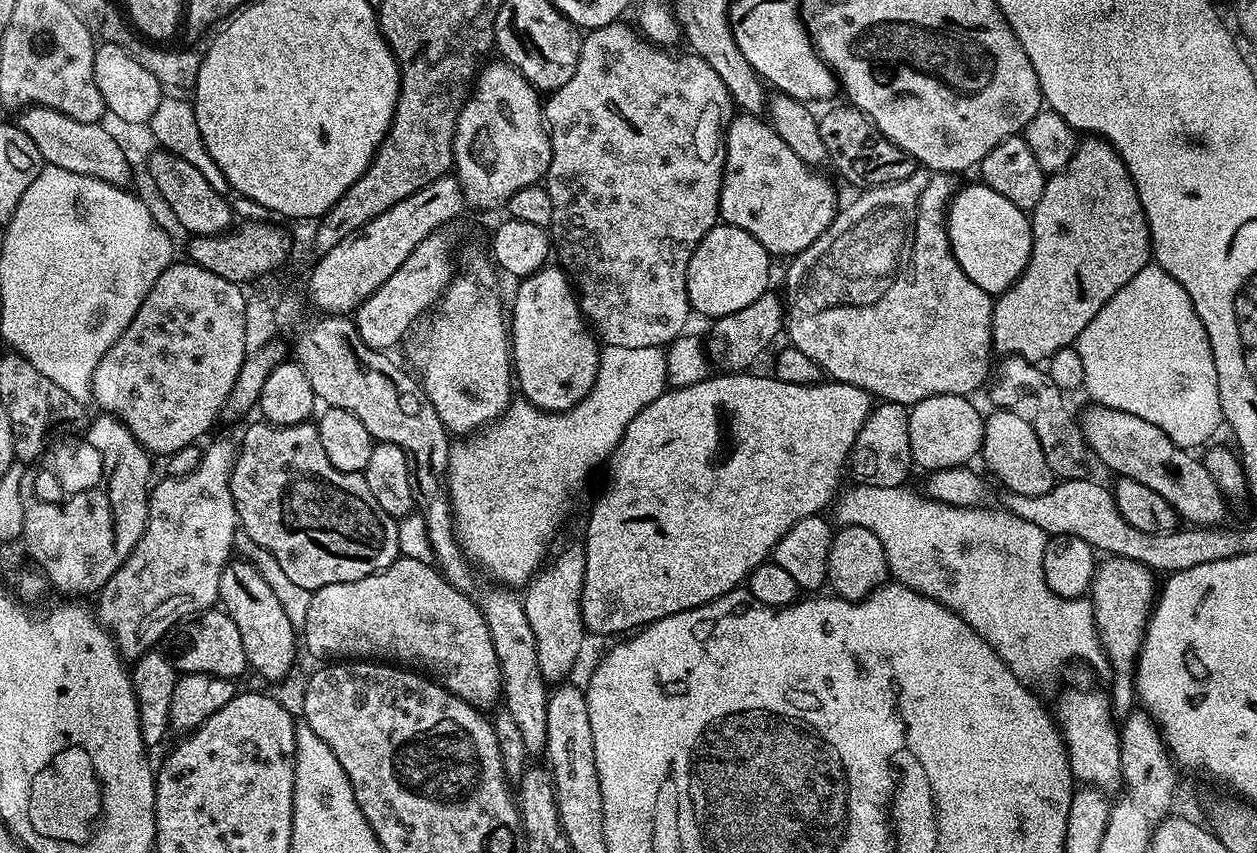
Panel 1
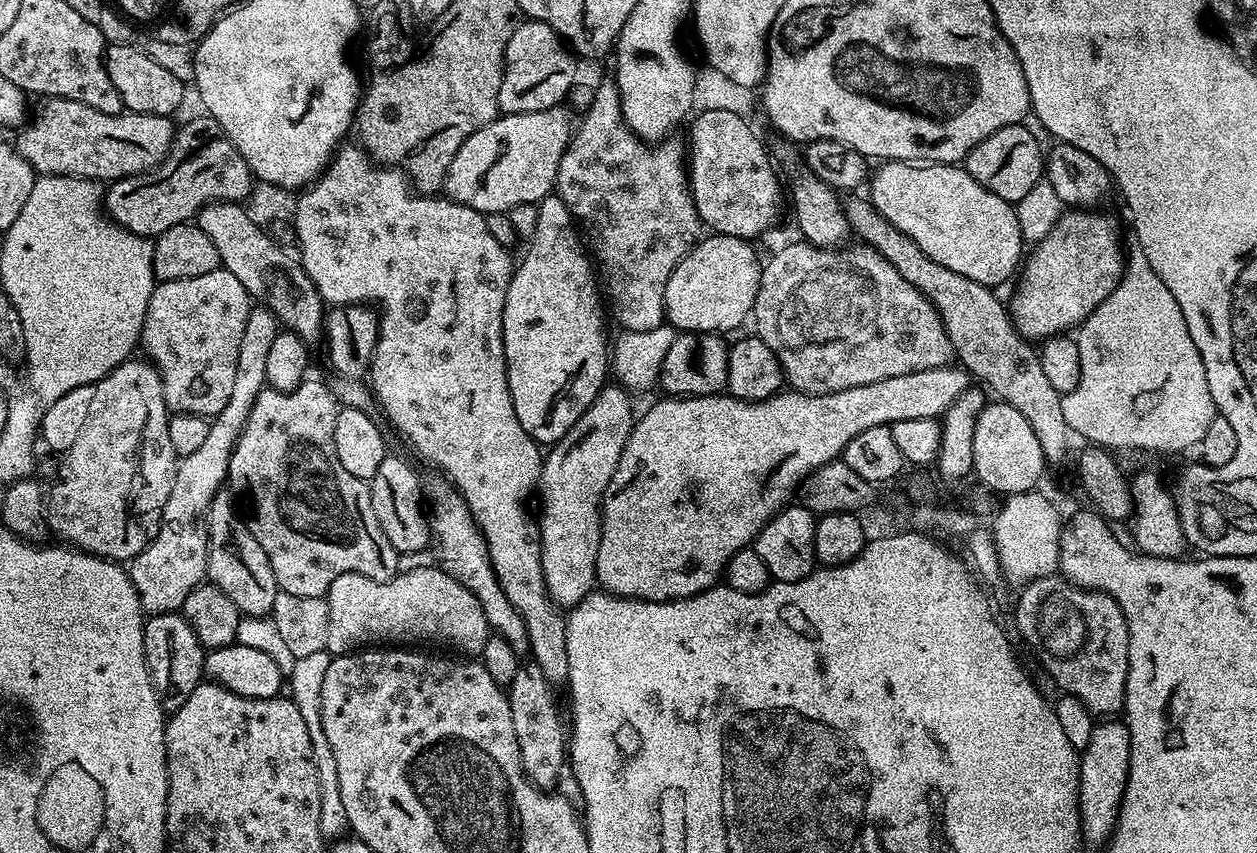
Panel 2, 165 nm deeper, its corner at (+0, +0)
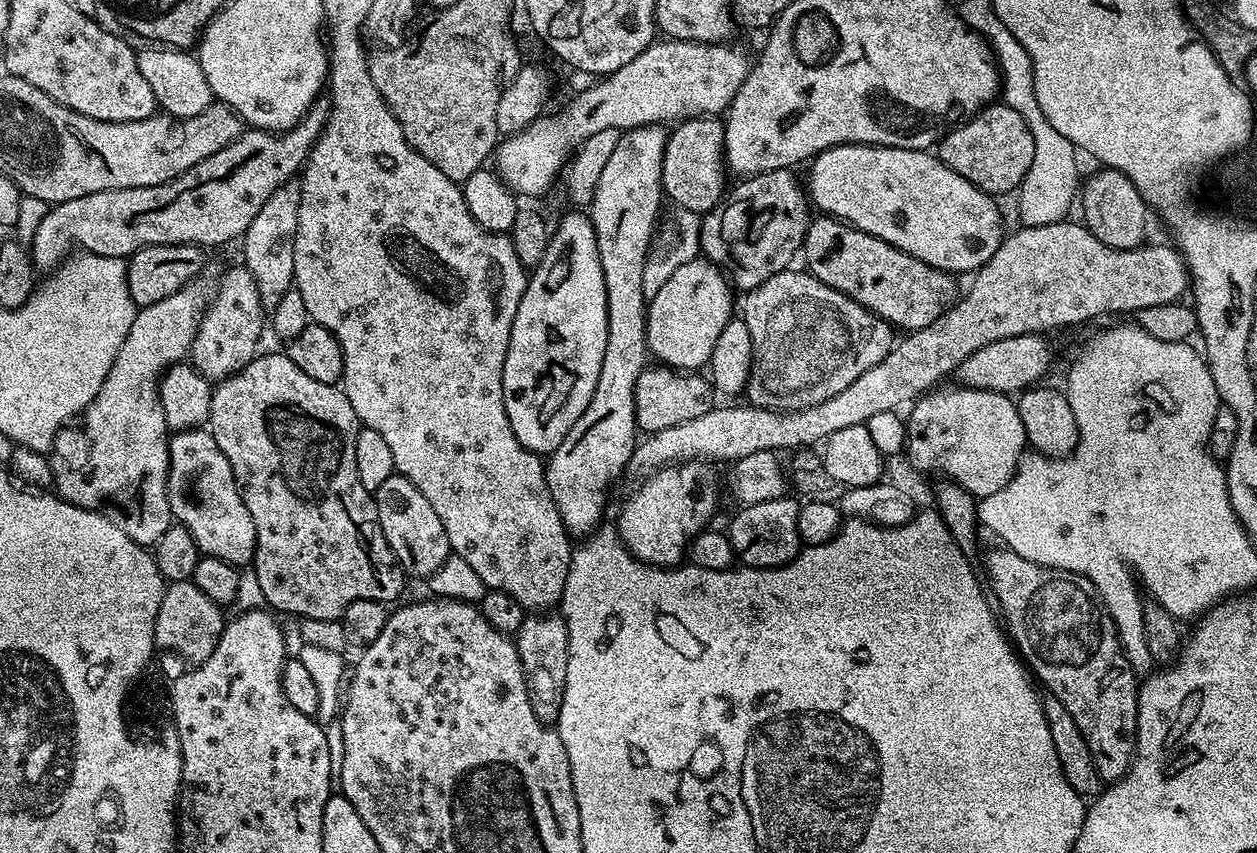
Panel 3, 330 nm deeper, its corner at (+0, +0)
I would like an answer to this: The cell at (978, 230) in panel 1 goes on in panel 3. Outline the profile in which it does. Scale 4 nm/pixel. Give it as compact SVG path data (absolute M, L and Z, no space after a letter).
M839 144L812 157L807 168L806 195L817 213L835 216L851 228L869 232L874 238L930 266L941 268L944 272L975 273L984 263L990 261L1006 232L1000 225L997 201L989 193L962 178L962 174L950 170L950 166L940 161L939 155L922 148L878 148L874 144Z

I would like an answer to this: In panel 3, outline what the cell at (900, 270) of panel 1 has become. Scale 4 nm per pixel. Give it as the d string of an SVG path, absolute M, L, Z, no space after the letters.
M785 270L774 274L762 286L747 289L744 296L742 319L752 339L752 369L746 389L747 403L753 408L771 408L778 412L796 412L799 408L818 406L826 398L834 398L854 382L854 378L866 374L870 366L878 366L886 358L894 343L891 324L874 315L854 298L826 286L807 270Z

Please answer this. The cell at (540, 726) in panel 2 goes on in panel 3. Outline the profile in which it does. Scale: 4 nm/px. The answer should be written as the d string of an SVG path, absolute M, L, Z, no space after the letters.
M528 614L522 626L514 634L518 658L522 662L522 670L526 678L526 690L530 694L530 706L534 706L534 714L542 723L555 725L560 718L560 707L566 690L566 670L568 669L568 624L560 614Z

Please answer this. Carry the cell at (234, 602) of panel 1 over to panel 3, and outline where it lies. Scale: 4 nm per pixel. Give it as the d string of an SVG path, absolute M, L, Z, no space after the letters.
M199 427L171 433L168 441L168 501L173 521L187 530L203 555L222 558L237 566L248 566L255 561L254 518L250 518L250 510L246 510L246 502L242 498L240 487L236 485L234 470L230 470L226 454L218 450L218 442L214 442L211 431Z

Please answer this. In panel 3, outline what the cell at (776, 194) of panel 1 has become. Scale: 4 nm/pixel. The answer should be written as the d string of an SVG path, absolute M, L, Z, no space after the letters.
M694 116L691 120L679 121L669 131L666 142L666 152L662 158L662 186L665 197L673 200L680 208L685 208L688 214L703 214L711 212L725 199L724 176L724 122L716 116Z

